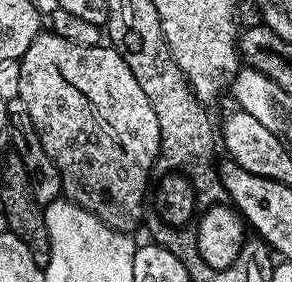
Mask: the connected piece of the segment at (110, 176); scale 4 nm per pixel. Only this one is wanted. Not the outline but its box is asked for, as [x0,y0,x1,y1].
[18,31,160,231]

